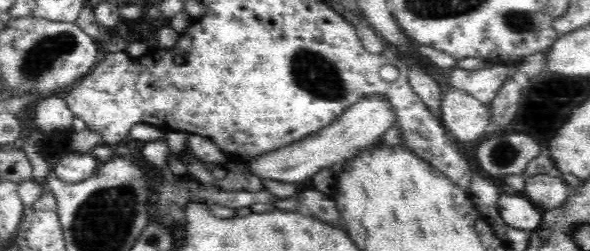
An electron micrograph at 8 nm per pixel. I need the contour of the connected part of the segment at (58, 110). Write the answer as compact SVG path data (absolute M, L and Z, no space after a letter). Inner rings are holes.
M47 95L35 104L35 124L45 134L52 130L62 130L64 126L72 126L75 114L68 108L60 95Z

